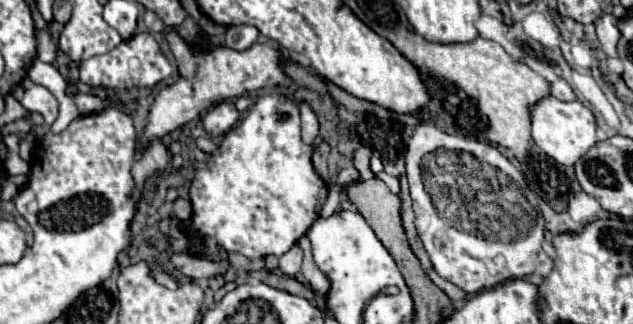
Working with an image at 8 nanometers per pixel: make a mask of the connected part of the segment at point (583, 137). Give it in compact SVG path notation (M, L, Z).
M555 97L543 99L533 107L533 139L551 159L561 165L575 165L595 143L597 143L597 123L591 109L579 101L565 103Z

